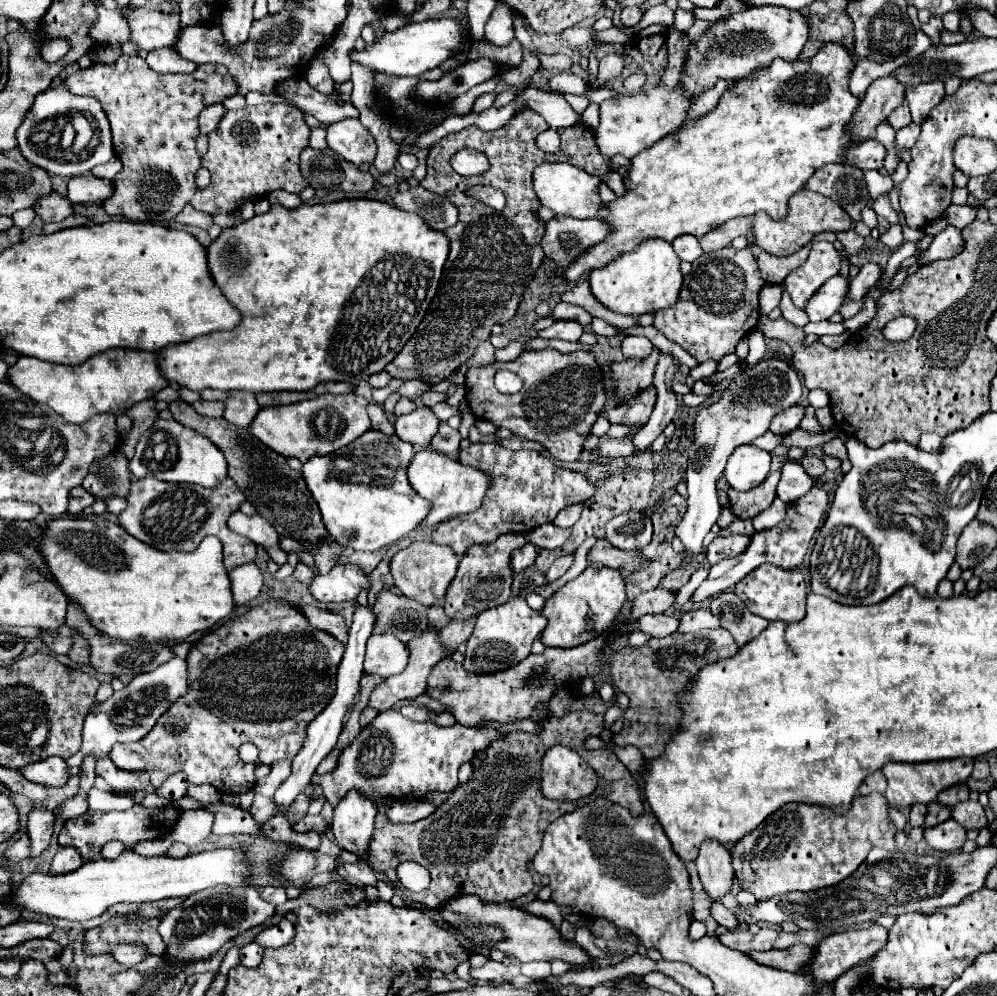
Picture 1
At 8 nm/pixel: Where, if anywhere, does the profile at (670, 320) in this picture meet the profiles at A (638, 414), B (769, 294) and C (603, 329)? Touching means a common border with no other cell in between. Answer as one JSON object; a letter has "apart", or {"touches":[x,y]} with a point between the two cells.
{"A":"apart","B":{"touches":[758,299]},"C":"apart"}

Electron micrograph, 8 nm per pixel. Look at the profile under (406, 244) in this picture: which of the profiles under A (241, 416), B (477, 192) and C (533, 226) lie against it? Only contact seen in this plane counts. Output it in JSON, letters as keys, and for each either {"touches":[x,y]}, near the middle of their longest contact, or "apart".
{"A":{"touches":[243,391]},"B":"apart","C":{"touches":[429,302]}}

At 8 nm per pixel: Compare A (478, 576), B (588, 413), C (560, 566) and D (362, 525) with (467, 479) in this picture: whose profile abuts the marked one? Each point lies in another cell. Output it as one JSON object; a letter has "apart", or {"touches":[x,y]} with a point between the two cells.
{"A":"apart","B":"apart","C":"apart","D":{"touches":[416,491]}}

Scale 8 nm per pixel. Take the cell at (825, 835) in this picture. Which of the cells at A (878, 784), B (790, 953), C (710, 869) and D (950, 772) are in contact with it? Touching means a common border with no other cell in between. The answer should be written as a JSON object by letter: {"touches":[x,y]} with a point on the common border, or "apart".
{"A":{"touches":[871,792]},"B":"apart","C":{"touches":[731,864]},"D":{"touches":[886,799]}}

